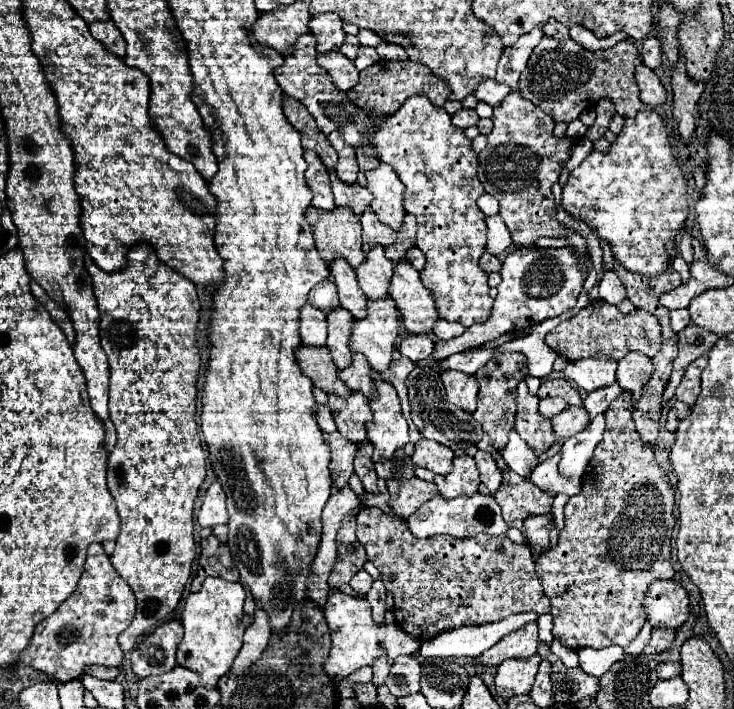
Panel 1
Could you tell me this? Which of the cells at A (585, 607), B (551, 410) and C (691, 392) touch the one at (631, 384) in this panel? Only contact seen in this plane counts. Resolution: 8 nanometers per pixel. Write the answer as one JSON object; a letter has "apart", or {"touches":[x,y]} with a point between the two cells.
{"A":{"touches":[630,394]},"B":"apart","C":"apart"}

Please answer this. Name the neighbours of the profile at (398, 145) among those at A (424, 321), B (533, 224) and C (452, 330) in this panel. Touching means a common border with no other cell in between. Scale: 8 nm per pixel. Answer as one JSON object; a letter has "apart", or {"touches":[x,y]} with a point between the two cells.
{"A":{"touches":[430,294]},"B":{"touches":[477,176]},"C":{"touches":[453,321]}}

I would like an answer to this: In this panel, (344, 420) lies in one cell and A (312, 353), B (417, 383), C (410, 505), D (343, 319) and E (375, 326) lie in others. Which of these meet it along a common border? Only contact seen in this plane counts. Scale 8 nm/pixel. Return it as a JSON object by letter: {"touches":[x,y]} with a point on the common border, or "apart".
{"A":{"touches":[340,395]},"B":"apart","C":"apart","D":"apart","E":"apart"}

